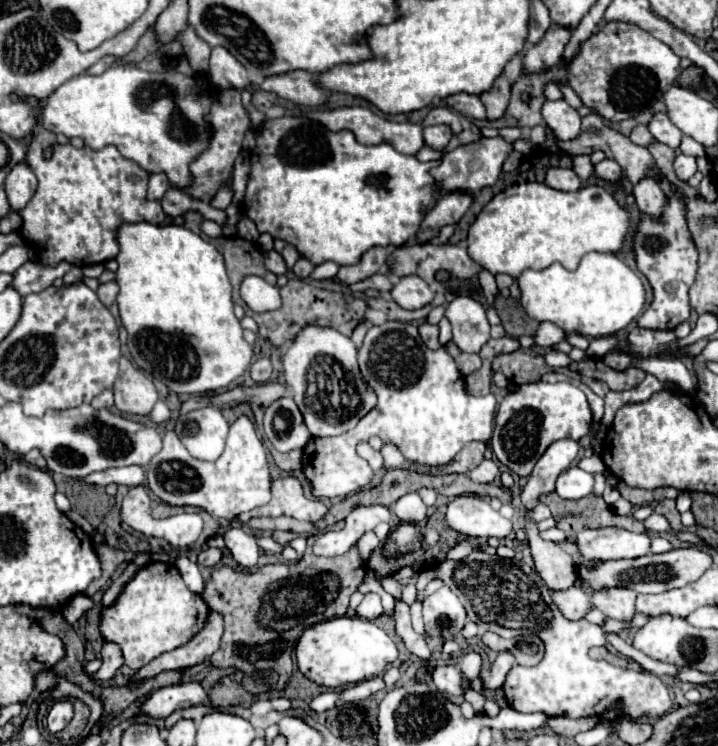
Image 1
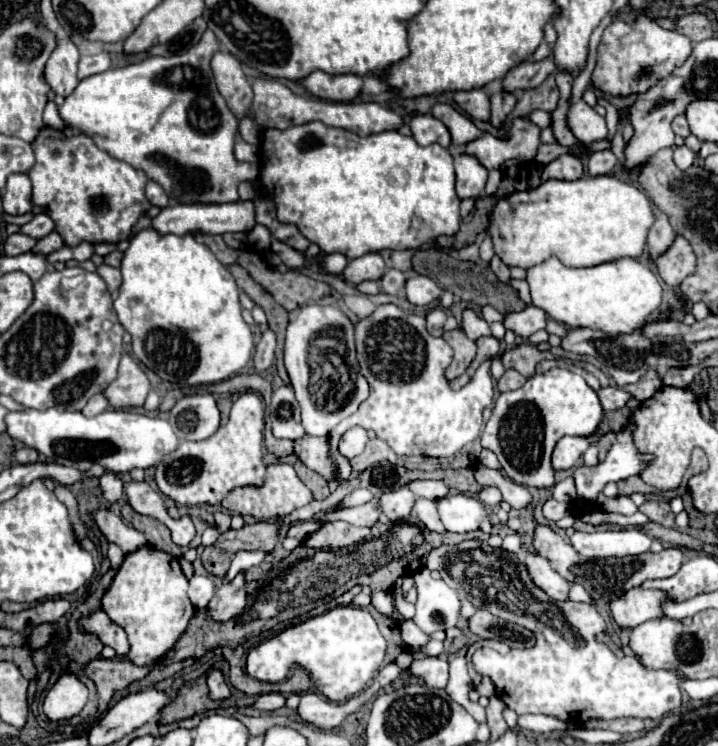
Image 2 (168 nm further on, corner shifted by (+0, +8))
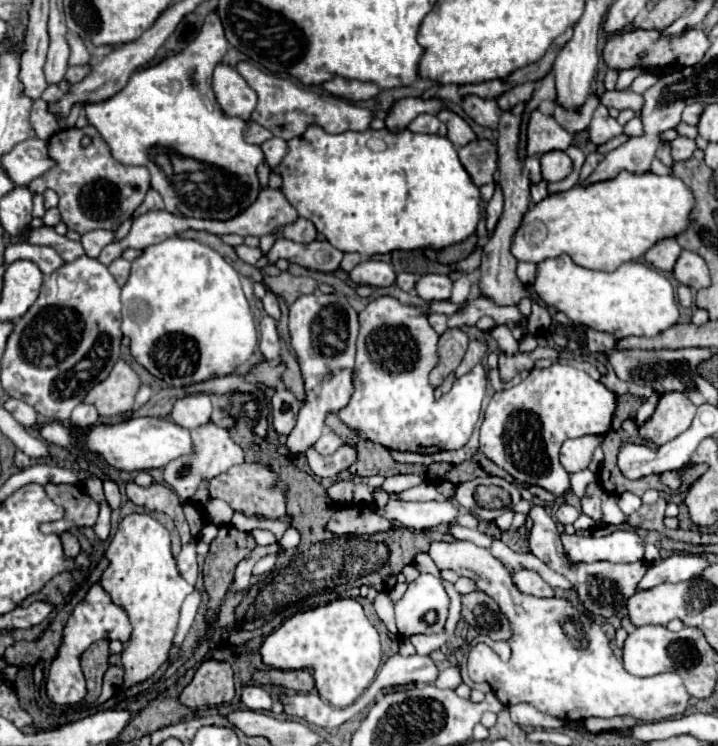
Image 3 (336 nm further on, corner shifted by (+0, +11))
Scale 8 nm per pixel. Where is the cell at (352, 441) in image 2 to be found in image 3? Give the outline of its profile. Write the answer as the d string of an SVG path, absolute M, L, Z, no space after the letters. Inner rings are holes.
M326 429L326 431L324 431L324 435L316 441L314 449L316 449L320 455L332 455L332 453L334 453L334 451L338 451L342 445L344 445L344 441L342 441L334 431Z

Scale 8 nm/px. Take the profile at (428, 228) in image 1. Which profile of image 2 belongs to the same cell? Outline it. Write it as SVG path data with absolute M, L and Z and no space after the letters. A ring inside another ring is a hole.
M456 154L454 168L456 168L456 192L462 200L480 196L484 192L488 170L480 164L480 160L476 160L476 156Z

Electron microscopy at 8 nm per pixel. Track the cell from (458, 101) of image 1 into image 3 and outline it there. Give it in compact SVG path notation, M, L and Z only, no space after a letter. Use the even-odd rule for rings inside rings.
M466 95L462 99L462 109L464 113L474 119L478 125L496 129L498 125L498 115L500 115L500 107L496 105L494 99L482 99L478 95Z

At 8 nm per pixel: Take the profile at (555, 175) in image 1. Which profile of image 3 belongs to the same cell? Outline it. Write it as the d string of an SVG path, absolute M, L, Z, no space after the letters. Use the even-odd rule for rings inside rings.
M552 151L544 153L540 157L542 163L542 177L552 183L552 181L562 181L572 173L572 159L564 151Z

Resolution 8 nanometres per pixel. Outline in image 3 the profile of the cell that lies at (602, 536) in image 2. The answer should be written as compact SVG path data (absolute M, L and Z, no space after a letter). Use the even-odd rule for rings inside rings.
M634 529L612 531L610 535L566 535L562 533L564 551L570 561L592 563L592 561L612 561L612 563L634 563L644 559L644 541Z

